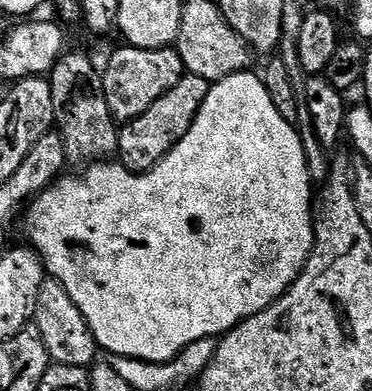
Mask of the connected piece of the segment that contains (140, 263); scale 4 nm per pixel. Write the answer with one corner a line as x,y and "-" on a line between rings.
246,70
236,72
227,78
216,81
210,87
207,98
203,102
203,106
199,110
199,114
195,118
195,122
191,126
191,130
187,130
187,134
178,144
165,156
155,167
149,172
128,172
119,162
94,162
84,169
85,172
81,176
81,180
77,176
62,175
57,180
41,192
38,196
34,196
29,201
23,212
23,221
25,220
25,236
28,247
32,248
41,258
41,263
45,265
46,273
52,279
58,280
67,290
67,294
71,294
71,302
75,302
75,306
79,306
79,310
83,314
83,318
87,322
87,326
91,330
91,334
97,340
98,349
109,351
110,357
129,356
133,360
142,360
143,362
151,362
152,364
166,364
167,361
173,360
187,346
191,346
200,340
211,340
220,338
226,332
230,332
237,324
242,324
247,318
251,318
255,314
259,314
263,310
267,310
277,301
281,295
291,287
301,276
302,270
305,268
309,256
313,252
313,225
315,223
315,184
307,170
307,158
305,151
301,145
301,133
294,125
289,124
283,118
283,114
279,114
279,110
275,110
275,102
271,102
271,94
267,94
267,86
263,86
260,75
256,71

